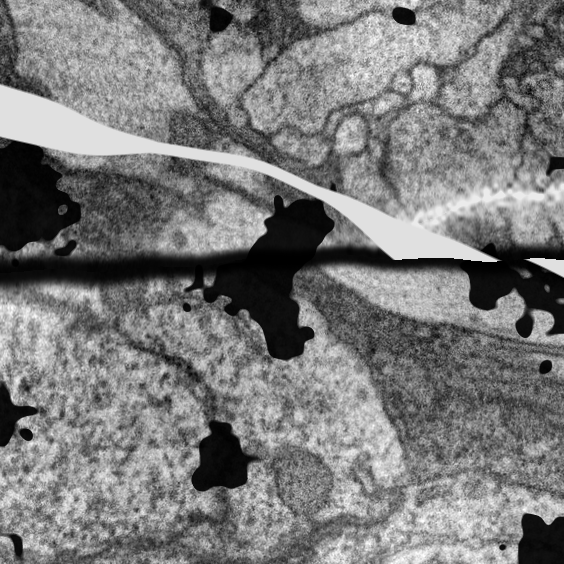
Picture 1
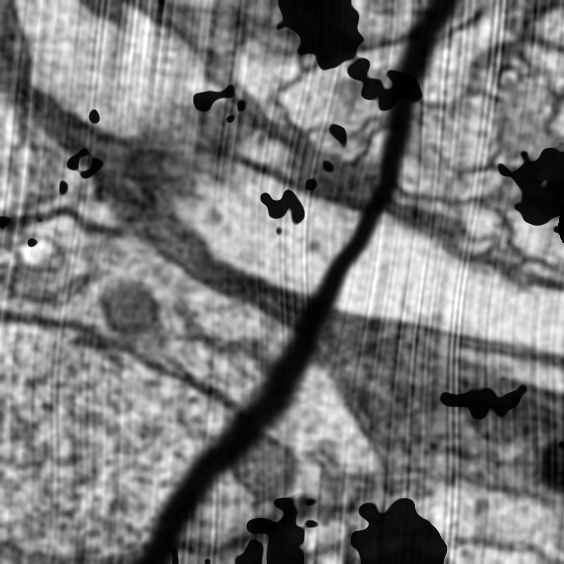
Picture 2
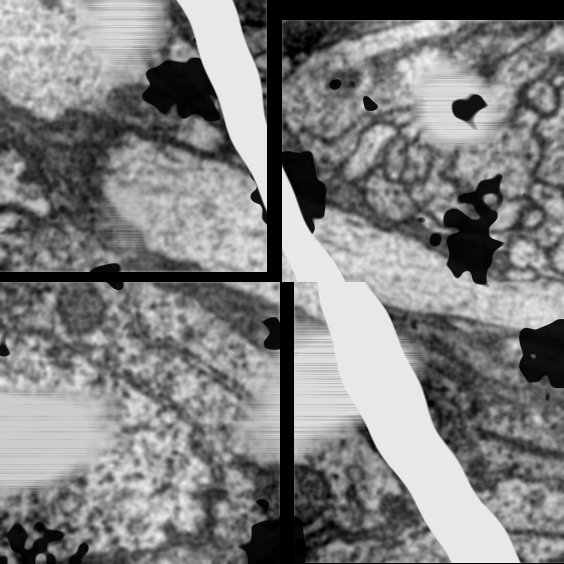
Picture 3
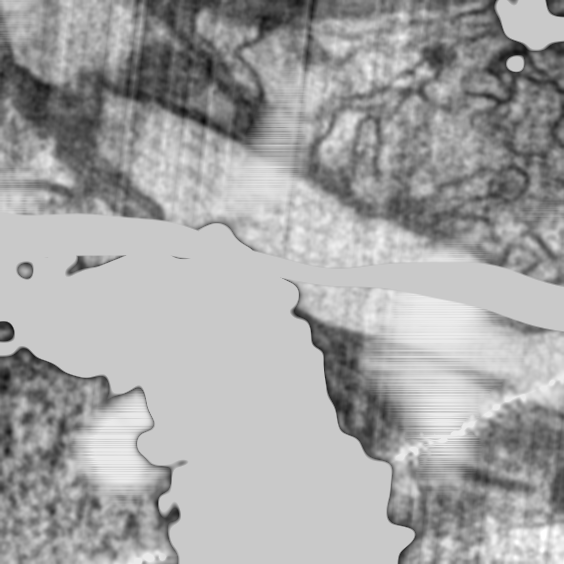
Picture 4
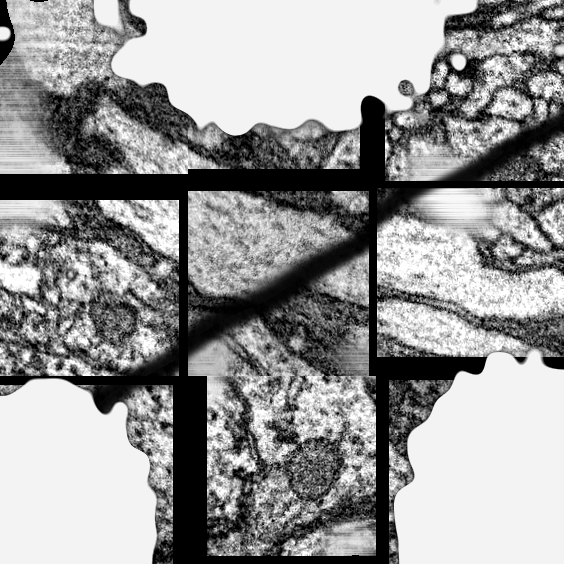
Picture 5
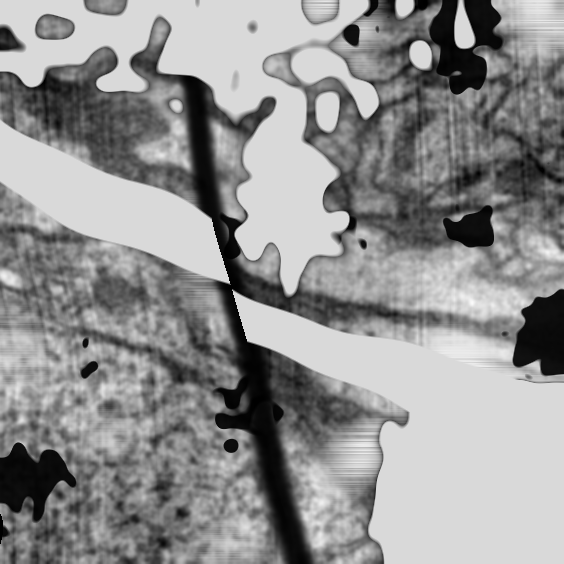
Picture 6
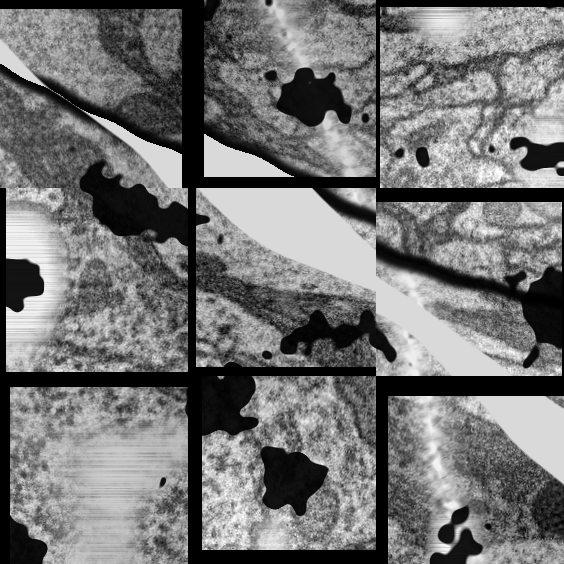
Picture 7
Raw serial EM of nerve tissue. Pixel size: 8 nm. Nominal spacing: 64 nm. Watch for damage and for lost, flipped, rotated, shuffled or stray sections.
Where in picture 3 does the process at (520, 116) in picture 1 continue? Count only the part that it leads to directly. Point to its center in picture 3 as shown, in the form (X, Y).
(499, 163)

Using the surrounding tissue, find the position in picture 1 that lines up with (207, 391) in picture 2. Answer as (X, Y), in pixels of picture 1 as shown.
(176, 363)

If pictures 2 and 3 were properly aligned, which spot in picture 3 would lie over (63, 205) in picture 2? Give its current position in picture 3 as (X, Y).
(9, 201)

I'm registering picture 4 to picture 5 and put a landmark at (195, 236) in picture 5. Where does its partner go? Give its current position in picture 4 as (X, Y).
(172, 180)

